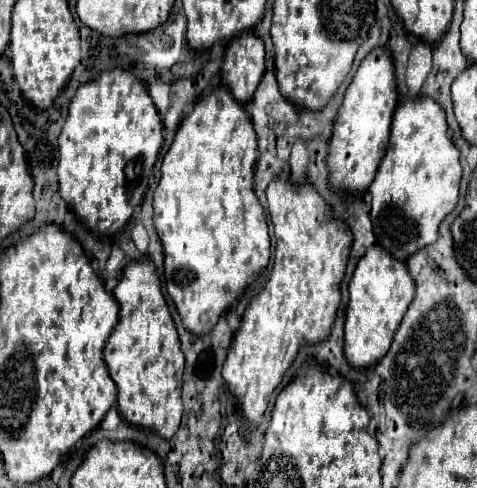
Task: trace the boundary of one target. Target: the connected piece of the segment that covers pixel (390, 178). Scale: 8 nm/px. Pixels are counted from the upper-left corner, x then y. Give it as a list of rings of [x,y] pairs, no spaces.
[[[402,98],[392,120],[392,132],[386,156],[382,158],[374,182],[368,188],[370,194],[370,216],[374,224],[376,244],[392,252],[398,260],[406,260],[410,254],[420,248],[436,242],[440,222],[456,208],[458,192],[460,192],[460,150],[448,136],[446,114],[438,106],[438,102],[428,98]]]

